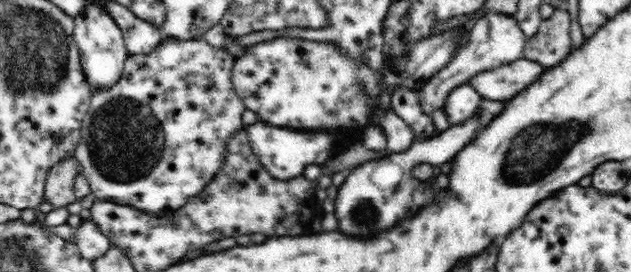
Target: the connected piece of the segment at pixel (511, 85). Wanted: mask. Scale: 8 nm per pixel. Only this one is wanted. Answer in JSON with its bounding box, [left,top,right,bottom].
[467,58,545,102]

